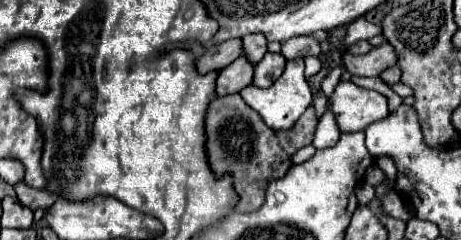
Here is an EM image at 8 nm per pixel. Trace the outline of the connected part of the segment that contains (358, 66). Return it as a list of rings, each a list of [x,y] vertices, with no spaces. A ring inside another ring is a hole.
[[[382,43],[366,55],[344,53],[342,61],[344,61],[344,67],[350,75],[378,77],[386,67],[396,65],[396,53],[394,53],[394,47],[390,43]]]

